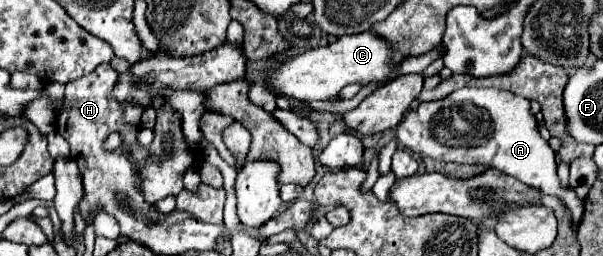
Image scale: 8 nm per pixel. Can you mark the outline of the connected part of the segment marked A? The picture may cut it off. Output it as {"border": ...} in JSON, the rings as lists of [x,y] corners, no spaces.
{"border":[[[461,88],[453,94],[449,94],[445,100],[437,102],[421,102],[419,108],[409,110],[417,112],[419,116],[405,116],[395,132],[395,140],[401,142],[407,150],[419,156],[431,156],[435,160],[443,162],[459,162],[459,164],[483,164],[489,168],[495,168],[503,174],[509,174],[517,180],[521,180],[527,186],[533,186],[541,190],[543,194],[555,196],[563,202],[563,206],[571,214],[571,226],[579,226],[583,218],[583,200],[569,188],[563,186],[557,178],[557,166],[555,166],[555,152],[549,148],[547,140],[541,138],[535,118],[529,110],[529,102],[523,96],[497,90],[497,88]]]}

